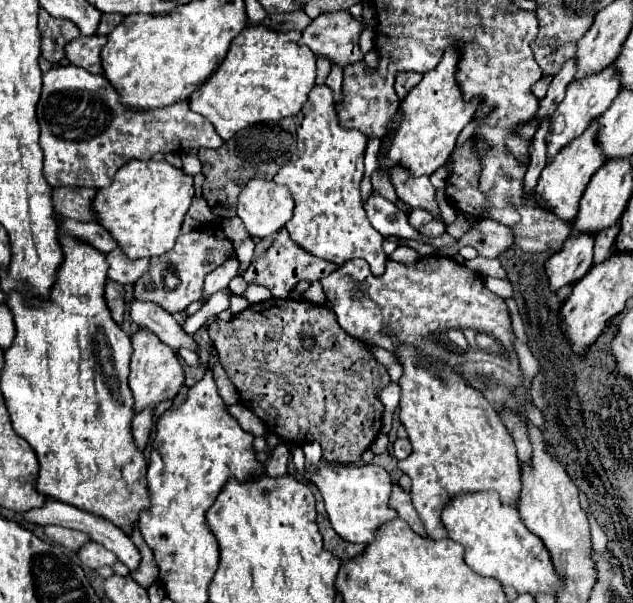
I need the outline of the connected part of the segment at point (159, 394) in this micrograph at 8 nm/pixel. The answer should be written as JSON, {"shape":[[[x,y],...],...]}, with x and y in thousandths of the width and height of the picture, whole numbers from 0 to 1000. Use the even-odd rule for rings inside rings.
{"shape":[[[221,542],[205,559],[205,566],[212,575],[212,589],[209,589],[209,602],[205,602],[202,638],[212,655],[212,682],[218,685],[234,672],[250,672],[259,662],[278,658],[278,652],[291,638],[291,612],[278,592],[278,582],[269,579],[265,572],[259,572],[240,549],[234,549],[227,542]]]}

